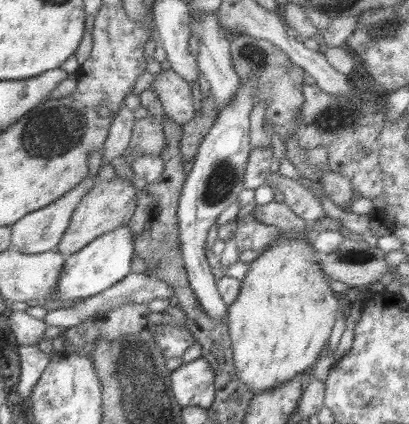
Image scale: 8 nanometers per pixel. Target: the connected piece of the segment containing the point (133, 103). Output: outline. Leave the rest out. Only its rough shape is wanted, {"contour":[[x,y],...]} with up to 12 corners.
{"contour":[[132,92],[111,129],[103,165],[130,148],[141,94]]}

